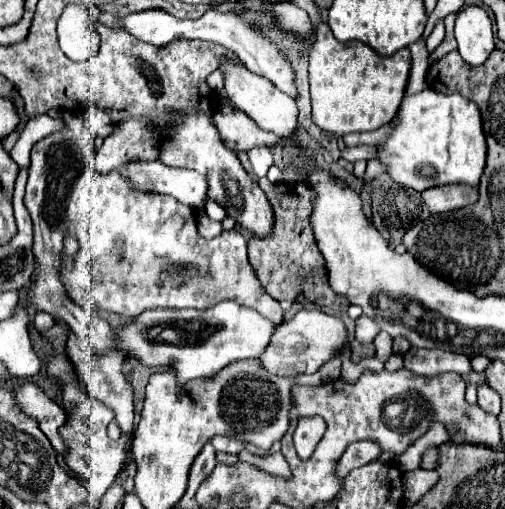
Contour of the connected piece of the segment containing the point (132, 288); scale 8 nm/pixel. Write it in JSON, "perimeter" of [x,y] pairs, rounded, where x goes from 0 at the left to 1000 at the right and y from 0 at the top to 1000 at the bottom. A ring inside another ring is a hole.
{"perimeter":[[[218,338],[210,346],[190,342],[174,401],[178,413],[170,428],[150,444],[158,491],[147,511],[147,530],[135,542],[139,562],[150,570],[143,578],[150,593],[178,593],[194,609],[265,625],[301,605],[420,605],[420,597],[432,597],[436,589],[463,589],[475,601],[515,613],[547,640],[562,633],[554,597],[527,578],[507,546],[487,503],[487,472],[471,452],[444,452],[436,464],[408,472],[392,460],[380,409],[349,397],[341,385],[269,377],[234,338]]]}

